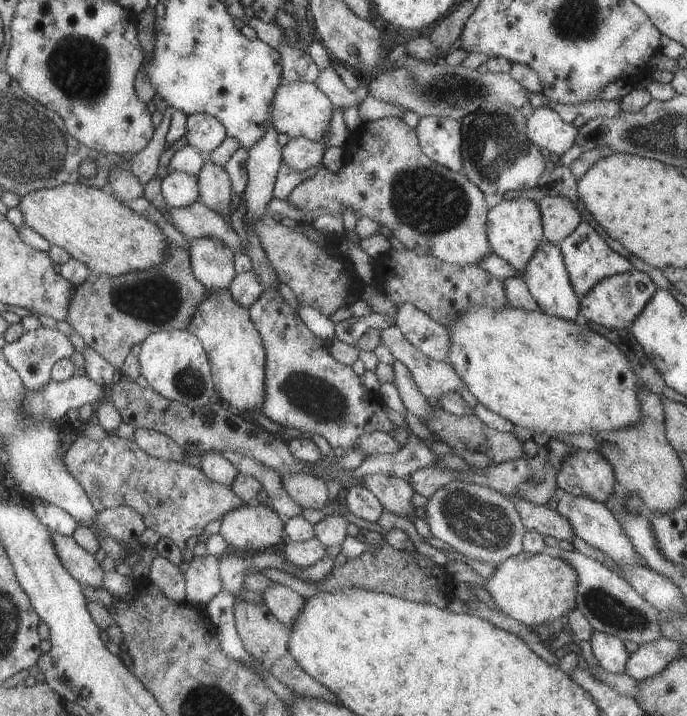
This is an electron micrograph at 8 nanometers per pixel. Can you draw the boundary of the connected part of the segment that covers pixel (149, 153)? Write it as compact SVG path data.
M171 106L166 107L160 123L155 129L155 134L153 134L153 138L151 138L151 142L149 142L141 152L135 152L128 161L131 172L137 175L137 178L141 180L143 186L157 174L159 155L164 150L164 138L168 131L170 116L174 110L175 109Z

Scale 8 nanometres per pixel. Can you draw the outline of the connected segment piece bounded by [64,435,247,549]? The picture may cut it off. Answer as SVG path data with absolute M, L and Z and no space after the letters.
M82 435L69 446L64 457L69 472L77 477L99 512L129 506L145 518L148 529L173 539L182 549L203 538L209 522L247 505L229 485L211 480L201 467L155 458L137 442L119 436L99 440Z

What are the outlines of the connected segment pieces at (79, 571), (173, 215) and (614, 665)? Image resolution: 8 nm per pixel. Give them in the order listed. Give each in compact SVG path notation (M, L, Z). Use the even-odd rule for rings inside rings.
M52 533L52 537L61 562L82 585L93 588L105 587L106 572L95 558L95 554L89 554L83 546L79 546L73 536Z
M201 200L187 206L187 208L173 208L166 206L165 212L169 214L171 222L189 238L219 238L229 248L243 252L243 238L235 232L231 221L227 222L219 211L213 210Z
M592 631L589 636L589 644L595 660L603 671L623 673L629 653L623 646L622 640L599 631Z

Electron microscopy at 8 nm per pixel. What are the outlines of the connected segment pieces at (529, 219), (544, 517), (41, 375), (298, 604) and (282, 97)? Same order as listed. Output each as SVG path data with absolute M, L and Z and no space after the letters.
M502 199L486 214L485 236L489 246L491 246L491 253L499 256L501 260L505 260L515 270L515 274L520 276L523 274L527 262L529 262L529 257L533 256L537 250L537 246L546 241L537 207L535 202L528 199Z
M521 496L509 497L511 504L517 508L517 514L524 530L539 532L541 536L553 536L557 540L565 540L573 546L575 534L571 525L557 511L550 510L547 505L535 506Z
M47 326L25 331L19 339L6 343L1 349L8 357L9 364L12 364L13 368L16 368L20 373L25 386L33 392L39 392L48 386L52 380L55 363L61 359L69 358L69 356L73 357L73 352L75 352L73 342L69 340L68 336L57 328L48 328Z
M271 582L261 596L270 611L286 625L295 624L307 604L307 599L301 594L276 582Z
M293 80L293 84L284 82L277 90L272 102L272 121L279 134L287 134L291 139L305 137L315 141L323 141L335 106L333 101L318 87L318 83L304 83Z

